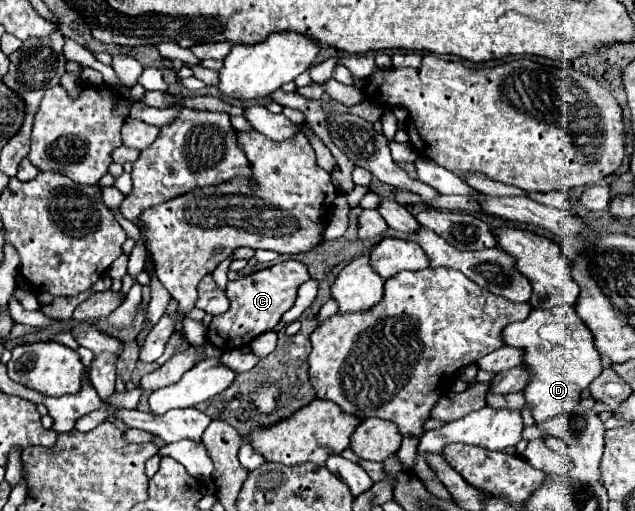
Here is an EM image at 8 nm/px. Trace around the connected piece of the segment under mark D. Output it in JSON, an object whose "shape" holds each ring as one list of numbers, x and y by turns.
{"shape":[[558,305,552,309,532,309,524,321,506,327,504,341,506,345,522,347,526,351,524,365,532,369,534,377,522,393,532,405,536,423,544,423,574,409,580,401,580,393,588,389,602,371,602,357,594,347,592,333,574,307]]}

